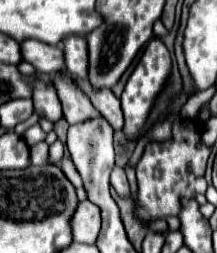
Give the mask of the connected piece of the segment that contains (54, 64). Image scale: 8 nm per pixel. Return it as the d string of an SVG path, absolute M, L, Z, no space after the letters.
M39 40L21 42L21 58L35 66L41 74L53 74L63 70L63 50L59 46L51 46Z

